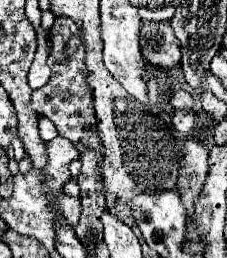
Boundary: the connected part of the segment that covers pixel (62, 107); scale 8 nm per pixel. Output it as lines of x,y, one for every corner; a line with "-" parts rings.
58,17
50,29
52,39
52,53
48,59
48,65
52,69
50,81
36,89
32,93
32,109
38,117
48,117
60,137
66,137
74,143
74,147
80,153
82,169
76,177
76,183
80,185
80,201
82,201
82,215
80,223
76,225
76,237
86,239
88,235
100,235
102,233
102,221
100,215
106,211
104,195
102,195
102,175
100,175
100,163
102,163
102,145
96,133
96,115
94,115
94,99
90,95
90,87
86,83
86,65
84,65
84,45
78,35
78,27
68,17

